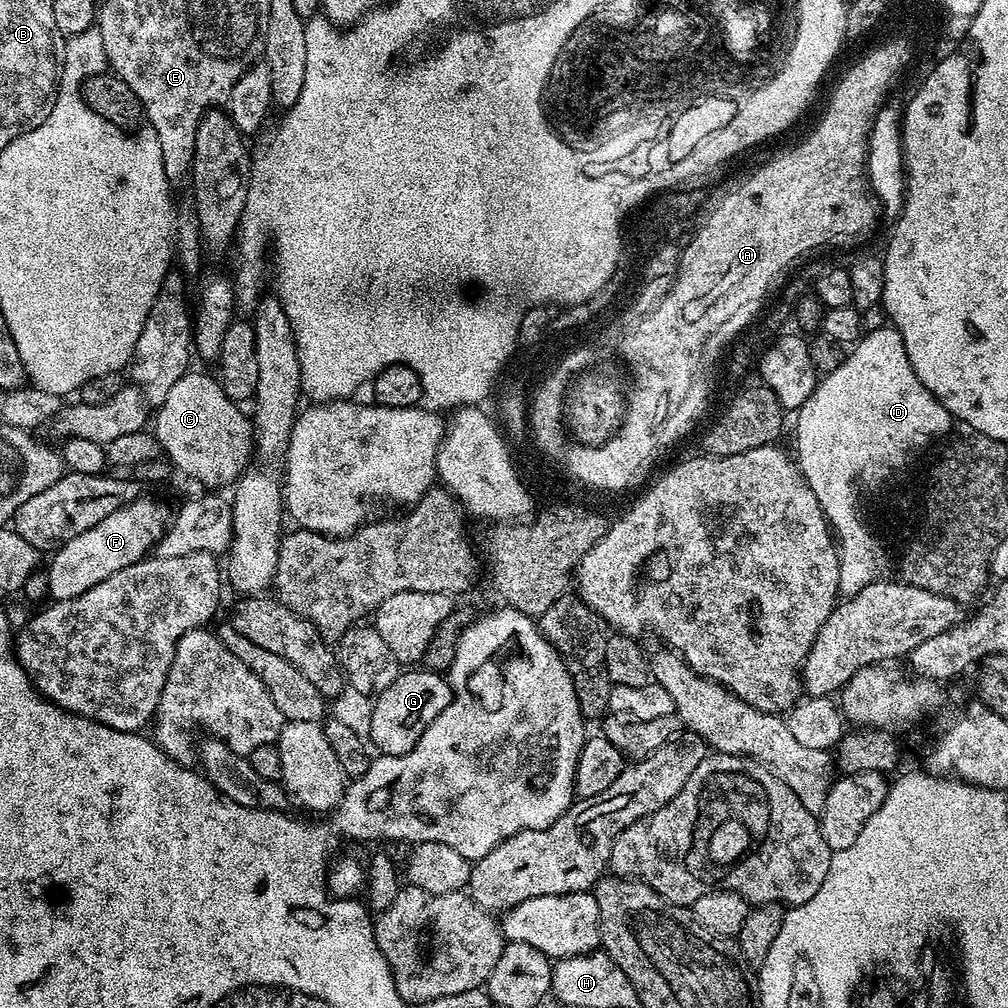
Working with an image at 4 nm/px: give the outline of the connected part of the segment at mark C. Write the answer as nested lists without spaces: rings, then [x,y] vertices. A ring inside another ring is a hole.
[[[189,370],[184,373],[174,386],[170,386],[170,394],[161,402],[154,412],[154,435],[160,443],[163,455],[172,463],[173,469],[200,484],[205,484],[208,490],[224,490],[235,485],[245,468],[249,467],[254,456],[254,437],[252,435],[252,422],[246,415],[243,407],[237,401],[231,400],[224,393],[219,379],[215,375],[207,376],[204,372]]]

